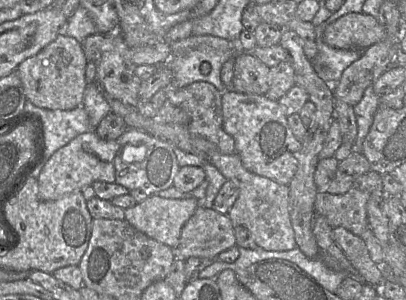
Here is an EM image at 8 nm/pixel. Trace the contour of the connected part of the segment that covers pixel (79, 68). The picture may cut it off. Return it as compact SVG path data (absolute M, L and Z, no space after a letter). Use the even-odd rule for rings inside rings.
M60 33L36 55L19 64L16 71L22 81L26 98L35 106L49 110L71 110L83 104L88 61L81 43Z

